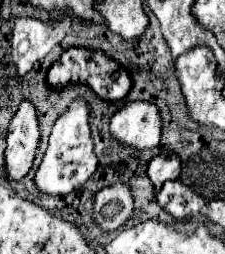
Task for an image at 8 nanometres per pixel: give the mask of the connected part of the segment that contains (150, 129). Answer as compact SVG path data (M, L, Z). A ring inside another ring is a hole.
M129 102L111 118L111 134L115 140L145 150L159 146L161 116L153 102Z

